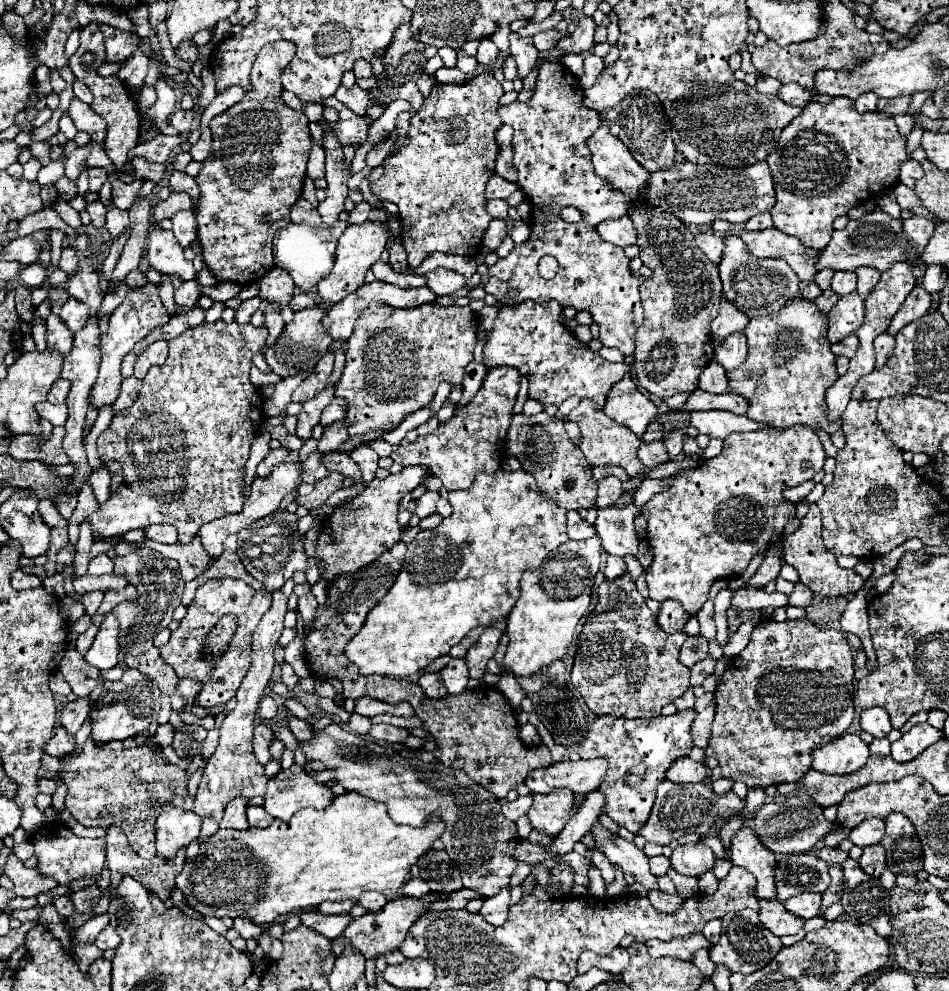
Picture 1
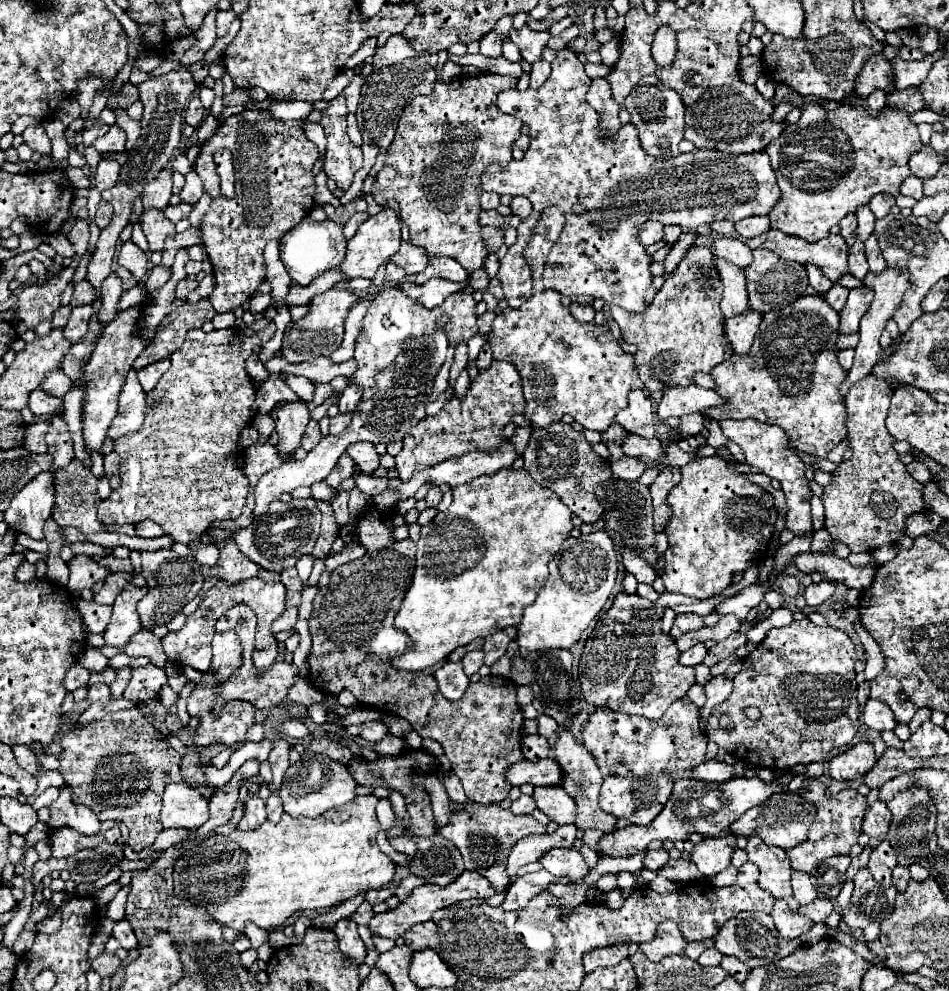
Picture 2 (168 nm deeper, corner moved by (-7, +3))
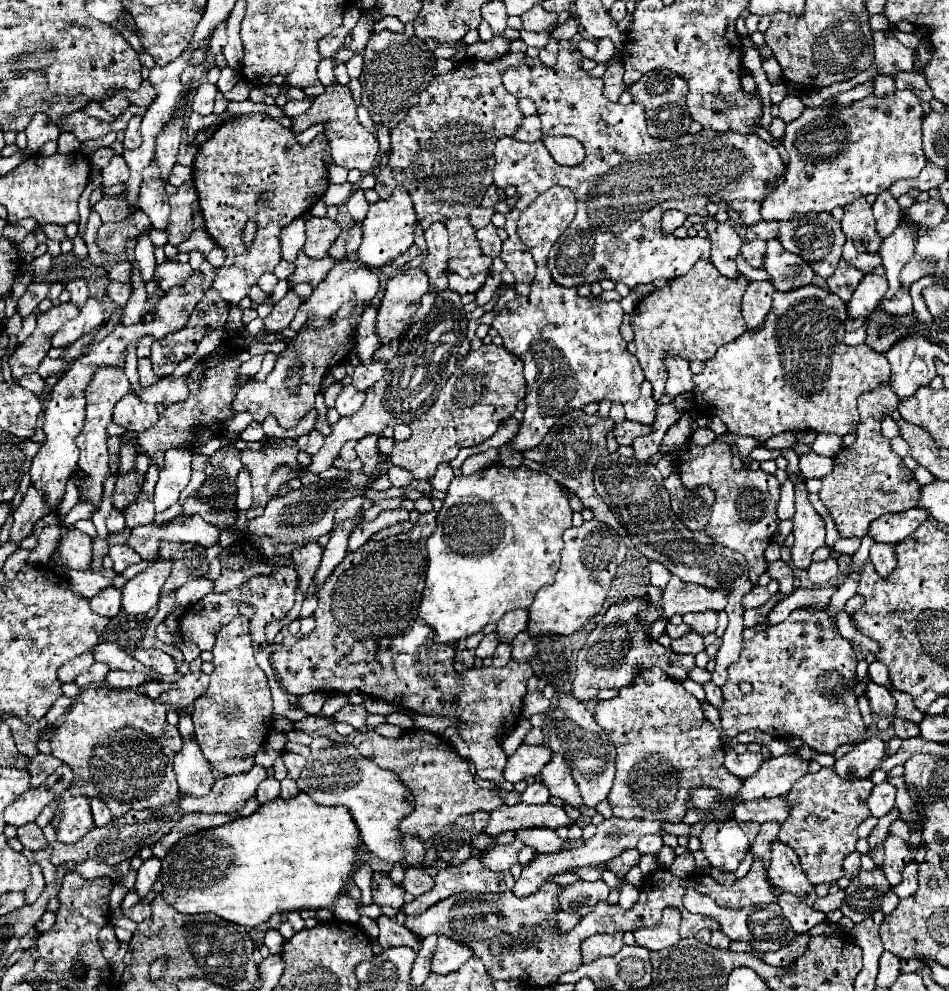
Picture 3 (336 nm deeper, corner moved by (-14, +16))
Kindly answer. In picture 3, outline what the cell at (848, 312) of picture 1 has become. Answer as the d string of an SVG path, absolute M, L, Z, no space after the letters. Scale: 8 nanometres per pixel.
M867 274L861 284L857 286L857 290L853 292L851 304L847 306L849 316L853 318L867 318L881 302L881 298L887 292L887 278L885 276L875 276L875 274Z

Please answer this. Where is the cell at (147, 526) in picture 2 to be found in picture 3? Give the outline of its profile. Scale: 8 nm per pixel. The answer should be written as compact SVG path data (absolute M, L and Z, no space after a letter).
M151 464L143 482L143 488L135 500L135 504L129 504L125 508L125 526L135 528L141 524L149 524L155 520L155 506L153 506L153 490L155 482L159 478L159 466Z

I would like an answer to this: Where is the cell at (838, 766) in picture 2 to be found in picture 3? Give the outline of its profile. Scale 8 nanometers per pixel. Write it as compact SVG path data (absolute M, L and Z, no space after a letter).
M871 736L853 746L851 752L841 756L835 762L835 770L843 780L863 780L869 778L871 772L885 758L885 742L877 736Z

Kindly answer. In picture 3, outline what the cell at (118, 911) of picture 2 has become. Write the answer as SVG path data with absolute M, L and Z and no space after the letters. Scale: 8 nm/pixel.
M155 856L141 864L141 868L137 872L137 882L135 882L135 890L137 890L139 898L145 898L151 892L159 872L161 872L161 860Z

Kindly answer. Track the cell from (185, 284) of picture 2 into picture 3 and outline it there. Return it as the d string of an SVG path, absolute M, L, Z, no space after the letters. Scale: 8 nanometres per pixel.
M163 262L157 270L155 270L155 280L159 282L159 290L167 292L169 288L177 286L179 282L183 284L191 274L191 266L189 264L181 264L181 262Z

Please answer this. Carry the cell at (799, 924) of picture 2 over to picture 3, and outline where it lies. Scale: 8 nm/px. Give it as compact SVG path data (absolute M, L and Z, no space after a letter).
M783 892L779 896L779 906L785 914L785 918L789 920L791 928L795 934L805 934L809 932L813 926L825 922L825 914L803 904L803 900L799 900L795 894L789 894L789 892Z

